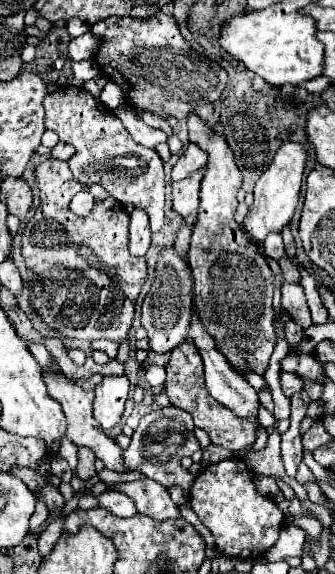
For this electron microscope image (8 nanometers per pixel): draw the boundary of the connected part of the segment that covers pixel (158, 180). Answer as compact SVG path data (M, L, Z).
M64 85L48 93L44 99L46 129L54 131L62 143L70 143L76 153L68 159L68 167L82 185L102 185L118 203L134 203L150 217L152 233L160 231L164 221L164 167L154 149L134 143L120 119L82 87Z

